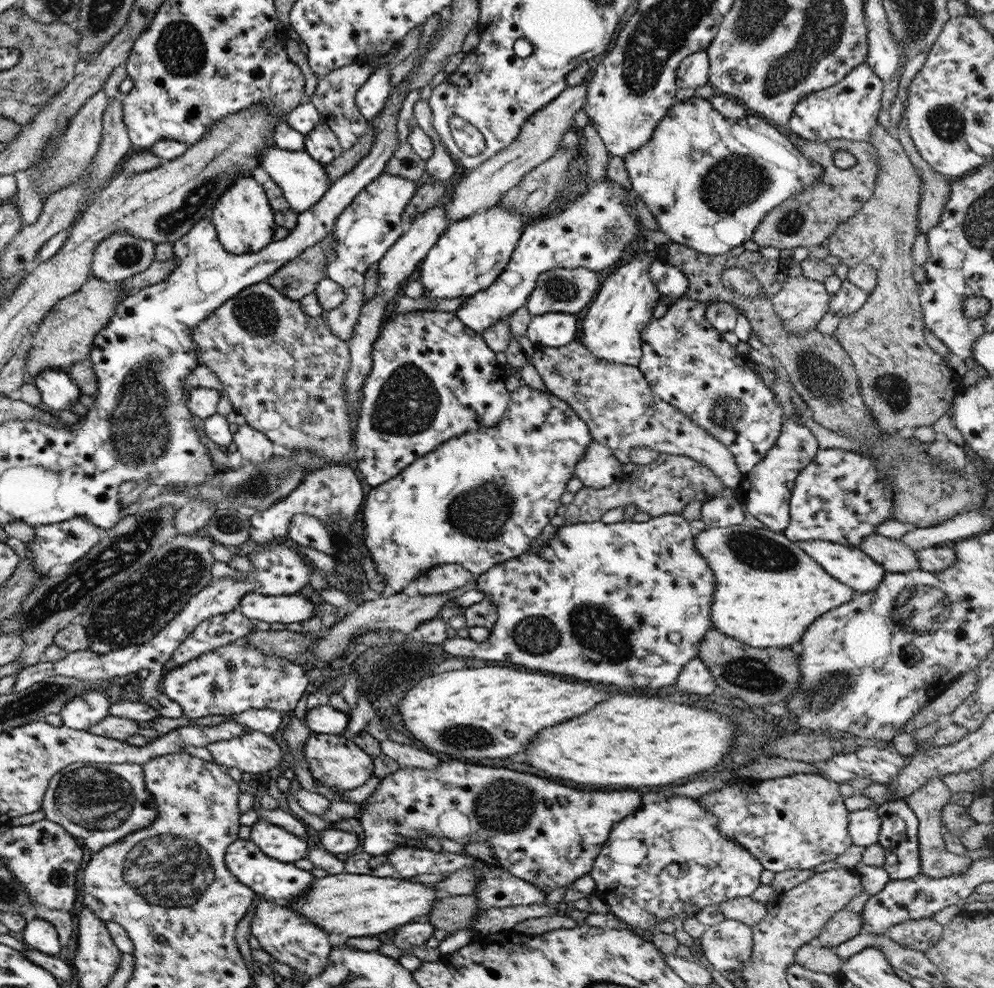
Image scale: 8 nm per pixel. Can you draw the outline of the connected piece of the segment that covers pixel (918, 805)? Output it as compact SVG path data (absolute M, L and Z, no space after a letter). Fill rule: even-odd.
M932 778L924 782L917 790L908 794L904 801L909 805L913 814L918 820L918 853L919 853L919 874L929 878L945 878L953 874L961 874L967 870L972 862L968 855L955 855L949 853L941 839L940 812L950 800L949 789L940 778Z

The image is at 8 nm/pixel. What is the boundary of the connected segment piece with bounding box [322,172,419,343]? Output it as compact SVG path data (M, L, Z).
M381 172L379 177L370 181L353 197L333 221L329 235L337 239L337 244L333 246L335 258L324 266L324 276L341 286L345 299L335 309L324 311L322 318L329 330L346 343L352 335L352 328L360 308L367 301L362 295L365 271L369 265L381 260L387 248L393 246L401 236L404 224L399 216L418 186L418 182Z

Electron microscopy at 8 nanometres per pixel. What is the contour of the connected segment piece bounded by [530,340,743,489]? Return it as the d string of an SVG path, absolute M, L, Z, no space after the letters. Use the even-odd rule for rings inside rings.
M573 340L558 347L539 347L539 352L530 363L540 374L545 389L560 398L587 425L593 441L611 450L626 451L636 446L644 446L661 453L684 456L707 466L727 488L737 489L742 475L735 464L733 455L716 438L694 425L680 410L667 402L653 397L642 372L634 366L608 363L594 357L579 340Z

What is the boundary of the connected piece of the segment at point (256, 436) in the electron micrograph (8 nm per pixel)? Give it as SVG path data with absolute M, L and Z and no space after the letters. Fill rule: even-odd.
M244 423L232 434L232 442L241 456L242 462L259 464L278 453L275 444L262 432Z

